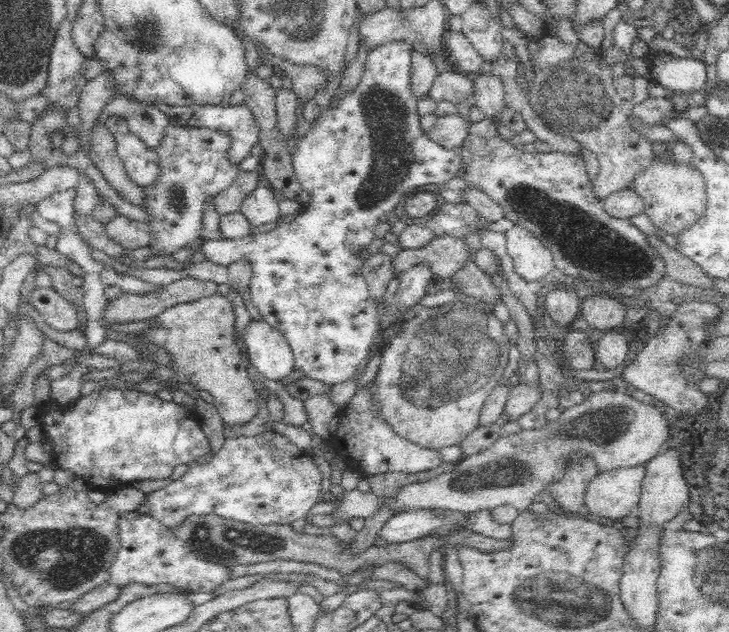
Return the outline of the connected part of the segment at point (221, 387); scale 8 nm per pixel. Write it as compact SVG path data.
M208 296L192 302L172 306L164 310L157 317L157 325L146 331L139 332L139 337L148 346L162 347L166 350L171 360L170 368L174 370L180 383L190 383L196 388L209 392L214 398L215 407L218 409L224 424L248 424L258 414L258 394L252 380L246 371L247 364L242 360L240 349L234 337L235 306L228 296Z

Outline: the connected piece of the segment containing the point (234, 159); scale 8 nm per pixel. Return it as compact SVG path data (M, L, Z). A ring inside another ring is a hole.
M245 103L193 107L193 115L187 126L211 128L227 134L231 138L228 161L234 165L238 165L246 157L252 155L252 146L259 142L258 125L252 111Z

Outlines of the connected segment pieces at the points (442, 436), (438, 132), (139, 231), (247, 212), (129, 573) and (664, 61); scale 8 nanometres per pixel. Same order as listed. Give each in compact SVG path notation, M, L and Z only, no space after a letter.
M454 301L442 306L436 306L436 308L424 308L414 318L400 322L399 325L389 333L386 342L381 349L381 366L373 380L373 386L375 386L377 414L382 420L386 421L386 424L389 424L394 429L394 432L398 436L401 436L410 442L415 442L424 448L440 450L440 448L446 448L446 446L458 446L458 444L478 427L478 420L480 418L480 413L483 410L485 400L495 387L495 384L497 383L496 380L498 380L498 378L493 375L495 361L493 359L493 346L487 334L488 313L489 312L483 310L480 305L476 306Z
M459 113L435 118L428 137L448 150L456 150L469 131L469 123Z
M117 215L105 225L106 235L126 250L138 249L151 244L151 226Z
M261 179L258 188L244 200L241 214L249 221L251 230L258 230L264 224L277 222L279 202L280 198L275 191Z
M150 514L133 519L120 517L117 522L117 536L120 546L105 580L108 584L154 586L164 582L191 592L212 592L230 580L228 568L200 559L192 549L186 547L180 537L166 529Z
M663 53L651 58L652 81L675 93L693 93L706 86L706 64L699 55L676 57Z

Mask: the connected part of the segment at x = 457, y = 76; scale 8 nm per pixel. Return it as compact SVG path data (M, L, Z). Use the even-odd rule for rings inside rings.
M450 68L436 75L432 88L429 90L429 96L432 100L437 103L446 100L454 105L471 94L474 94L472 80Z

